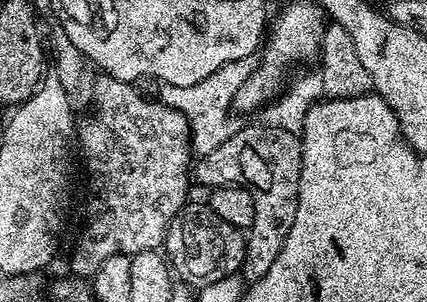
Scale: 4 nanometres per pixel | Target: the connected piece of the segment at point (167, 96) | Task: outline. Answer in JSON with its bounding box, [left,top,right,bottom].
[158,59,254,156]

